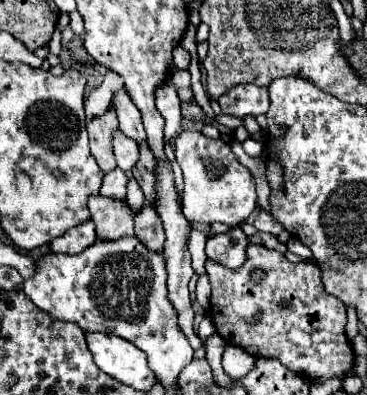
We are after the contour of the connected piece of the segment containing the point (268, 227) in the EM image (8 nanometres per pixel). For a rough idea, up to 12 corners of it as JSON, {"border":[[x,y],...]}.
{"border":[[264,210],[255,218],[253,226],[260,232],[278,236],[284,229]]}

